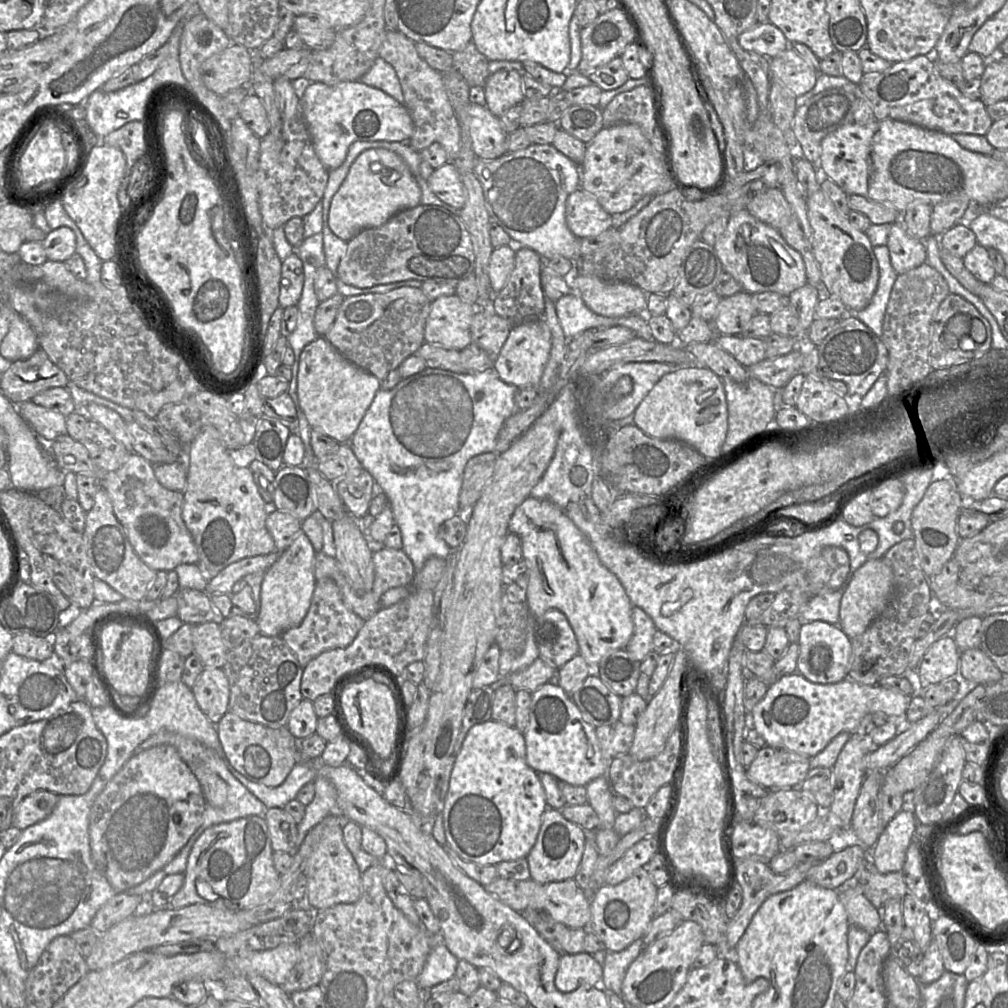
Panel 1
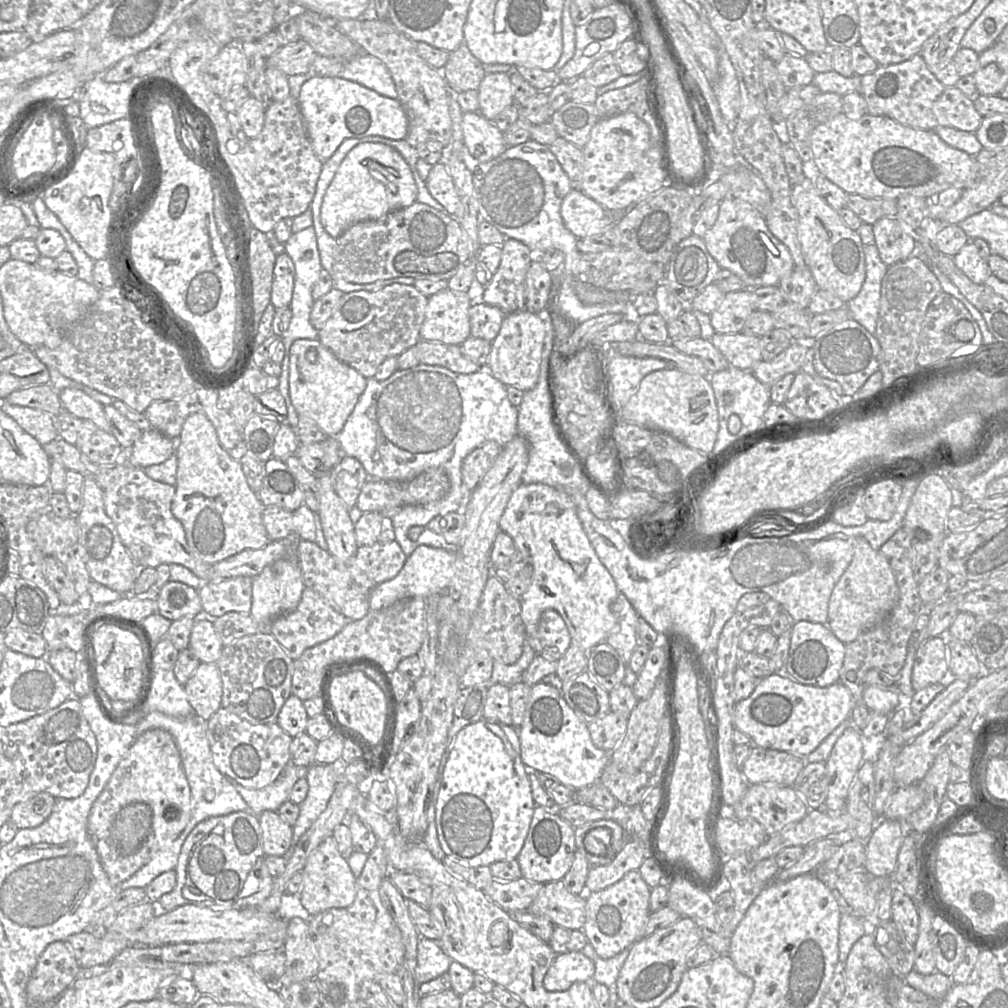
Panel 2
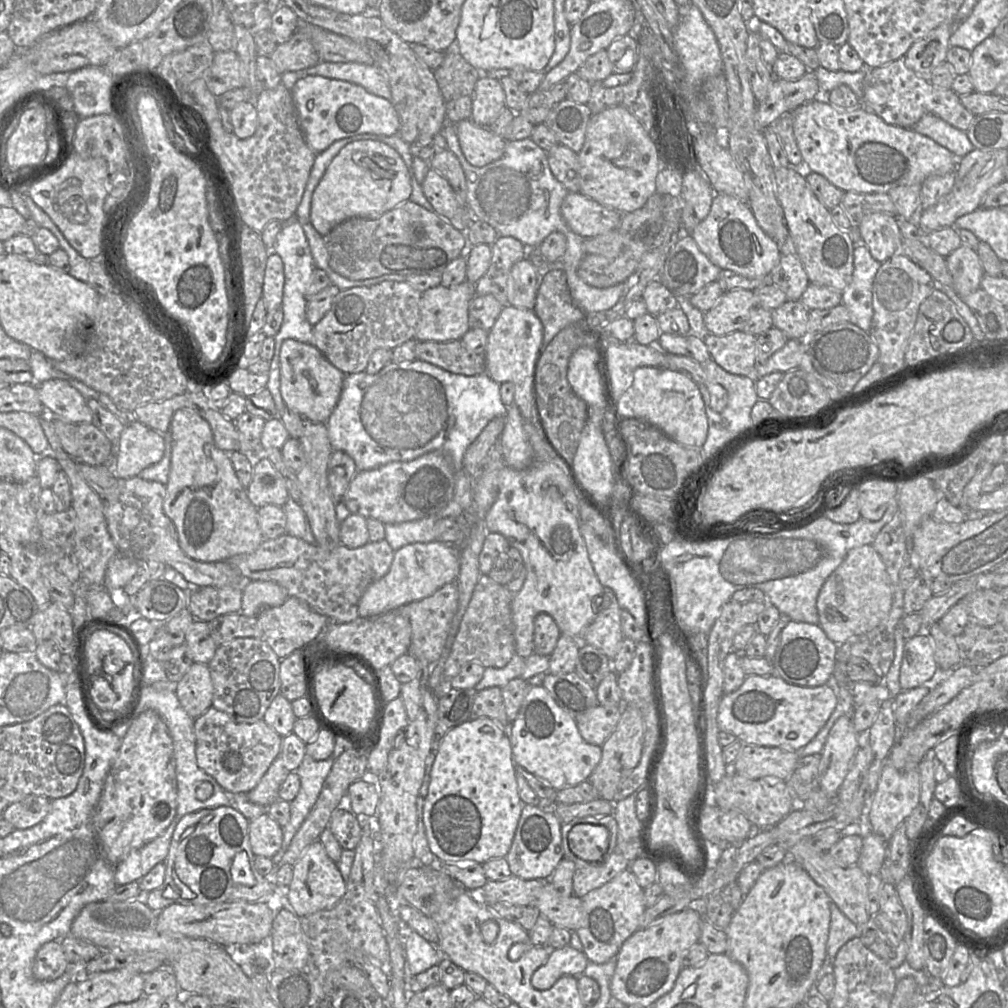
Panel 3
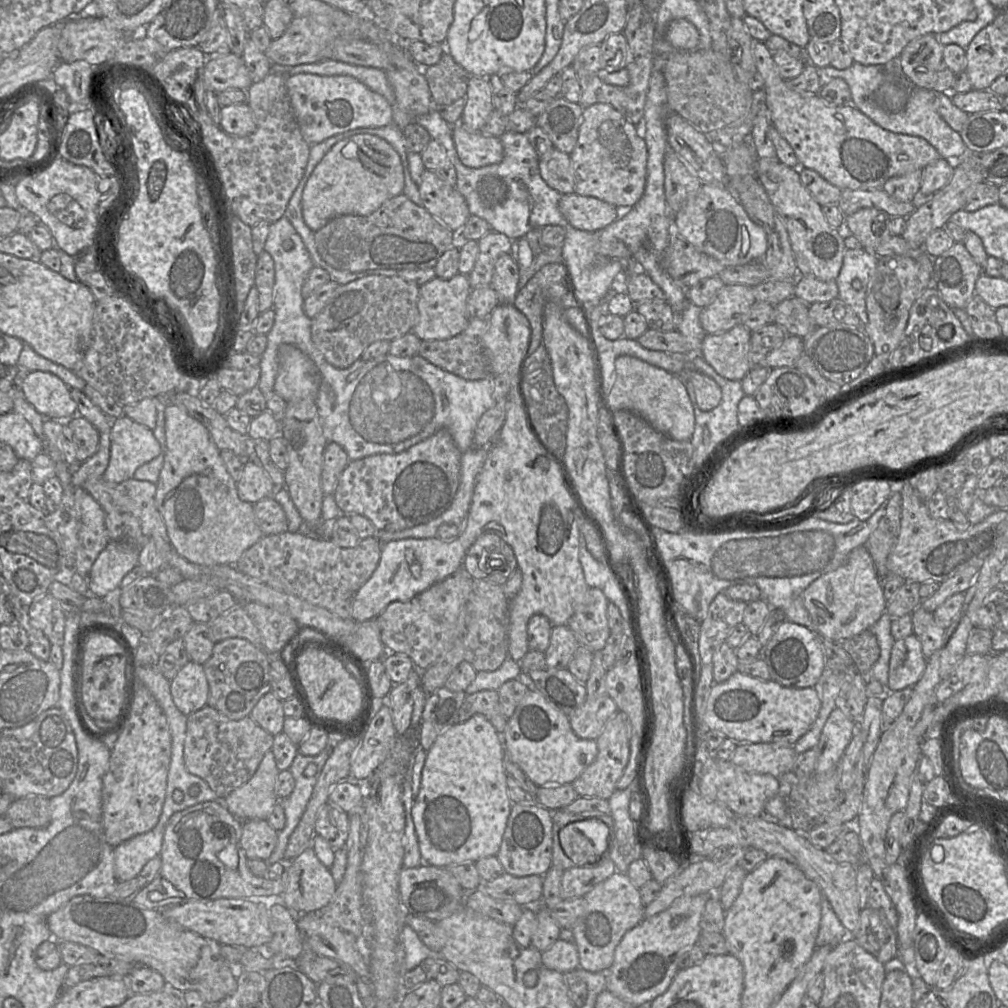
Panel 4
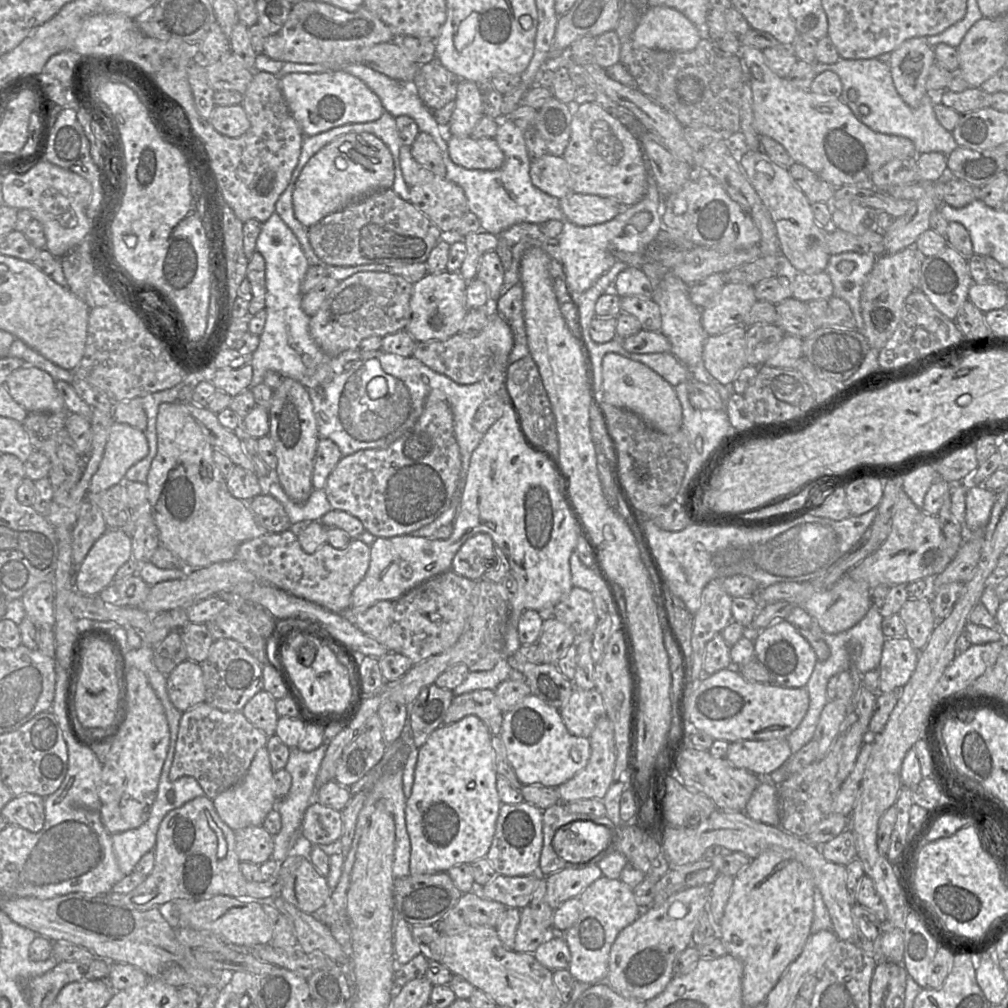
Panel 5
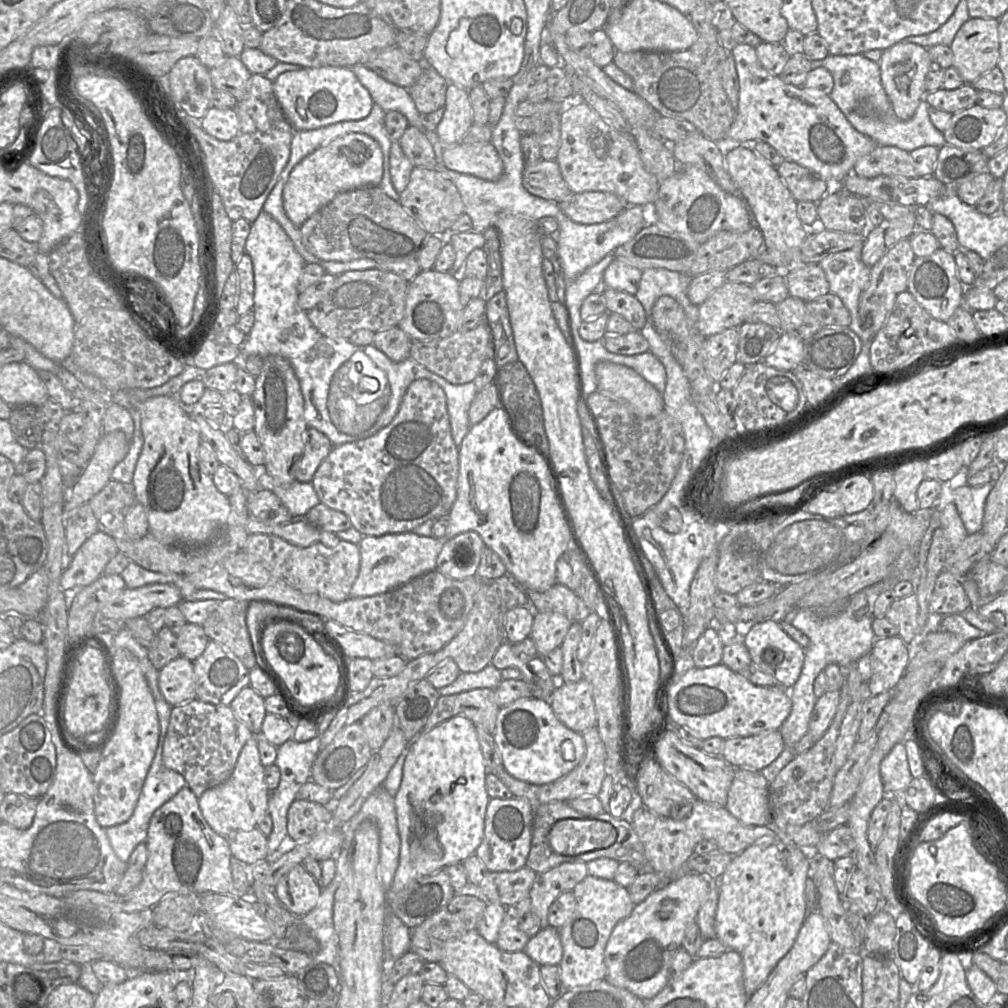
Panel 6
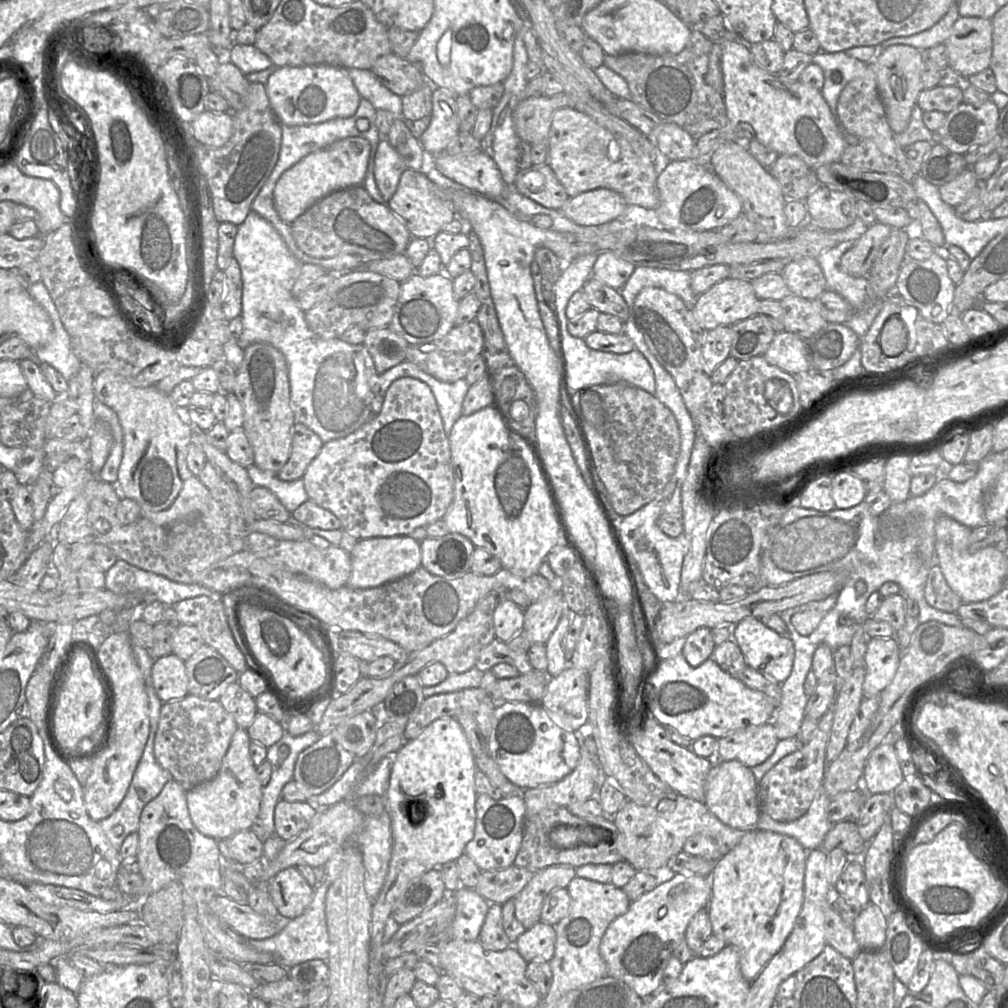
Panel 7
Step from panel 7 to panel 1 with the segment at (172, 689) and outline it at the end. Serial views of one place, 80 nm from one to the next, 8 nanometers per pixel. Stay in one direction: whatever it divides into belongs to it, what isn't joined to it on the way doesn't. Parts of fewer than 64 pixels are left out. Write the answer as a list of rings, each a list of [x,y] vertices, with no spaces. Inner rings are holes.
[[[205,667],[191,687],[203,713],[217,723],[229,711],[230,687],[222,668]]]

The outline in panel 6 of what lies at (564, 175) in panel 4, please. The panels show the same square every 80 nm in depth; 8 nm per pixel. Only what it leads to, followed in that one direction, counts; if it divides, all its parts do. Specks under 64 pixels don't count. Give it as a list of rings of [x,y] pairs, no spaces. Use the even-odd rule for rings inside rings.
[[[541,160],[523,171],[524,188],[532,195],[561,204],[573,193],[555,160]]]

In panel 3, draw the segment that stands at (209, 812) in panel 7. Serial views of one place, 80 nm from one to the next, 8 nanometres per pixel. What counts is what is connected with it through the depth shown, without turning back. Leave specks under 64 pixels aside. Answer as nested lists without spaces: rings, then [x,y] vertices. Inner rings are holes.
[[[276,758],[255,788],[246,793],[248,799],[256,804],[269,807],[278,800],[278,791],[288,775],[281,758]]]

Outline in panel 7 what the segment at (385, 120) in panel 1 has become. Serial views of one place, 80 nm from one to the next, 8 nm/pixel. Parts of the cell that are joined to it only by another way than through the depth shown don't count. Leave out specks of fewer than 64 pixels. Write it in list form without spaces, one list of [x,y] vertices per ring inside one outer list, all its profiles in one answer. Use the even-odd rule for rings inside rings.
[[[326,64],[278,67],[264,84],[270,106],[282,125],[307,125],[355,115],[361,95],[349,70]]]

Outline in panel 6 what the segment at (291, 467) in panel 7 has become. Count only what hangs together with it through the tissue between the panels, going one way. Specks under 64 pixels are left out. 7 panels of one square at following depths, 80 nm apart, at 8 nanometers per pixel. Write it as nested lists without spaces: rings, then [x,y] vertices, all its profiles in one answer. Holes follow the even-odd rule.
[[[308,427],[305,432],[304,451],[291,468],[295,481],[311,483],[320,464],[328,456],[334,445],[322,433]]]

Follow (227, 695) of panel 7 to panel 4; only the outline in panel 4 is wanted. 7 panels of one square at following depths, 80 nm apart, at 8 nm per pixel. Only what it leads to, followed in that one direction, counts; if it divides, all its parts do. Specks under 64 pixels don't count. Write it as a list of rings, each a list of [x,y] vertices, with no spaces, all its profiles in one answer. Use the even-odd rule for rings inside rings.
[[[270,691],[257,702],[250,717],[271,735],[280,734],[286,718],[283,711],[283,701]]]

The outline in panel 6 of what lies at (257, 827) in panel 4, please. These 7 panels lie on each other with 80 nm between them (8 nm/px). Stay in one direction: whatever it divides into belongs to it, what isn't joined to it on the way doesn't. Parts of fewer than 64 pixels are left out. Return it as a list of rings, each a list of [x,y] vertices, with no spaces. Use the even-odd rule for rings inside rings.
[[[255,827],[252,830],[239,831],[228,839],[233,857],[249,865],[255,865],[267,859],[268,837],[258,828]]]

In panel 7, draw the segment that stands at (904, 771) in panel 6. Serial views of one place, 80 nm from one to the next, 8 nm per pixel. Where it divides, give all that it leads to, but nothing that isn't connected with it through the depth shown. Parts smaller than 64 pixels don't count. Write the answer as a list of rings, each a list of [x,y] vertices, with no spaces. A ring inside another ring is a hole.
[[[882,743],[872,751],[862,776],[862,787],[866,792],[892,793],[903,779],[893,743]]]

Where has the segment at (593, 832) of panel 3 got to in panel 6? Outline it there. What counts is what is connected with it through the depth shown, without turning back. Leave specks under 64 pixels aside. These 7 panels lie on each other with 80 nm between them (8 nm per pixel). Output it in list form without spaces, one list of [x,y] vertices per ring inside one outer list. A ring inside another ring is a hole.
[[[568,819],[559,821],[552,827],[548,844],[557,854],[576,856],[608,848],[616,839],[617,832],[609,823]]]

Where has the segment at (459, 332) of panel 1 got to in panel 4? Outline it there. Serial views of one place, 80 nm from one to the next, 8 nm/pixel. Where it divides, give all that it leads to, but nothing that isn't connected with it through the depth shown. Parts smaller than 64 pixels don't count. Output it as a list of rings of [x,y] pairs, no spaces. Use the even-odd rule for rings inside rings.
[[[456,274],[450,279],[435,277],[419,287],[418,321],[412,332],[422,341],[445,340],[461,334],[468,324],[467,303],[471,286],[466,275]]]

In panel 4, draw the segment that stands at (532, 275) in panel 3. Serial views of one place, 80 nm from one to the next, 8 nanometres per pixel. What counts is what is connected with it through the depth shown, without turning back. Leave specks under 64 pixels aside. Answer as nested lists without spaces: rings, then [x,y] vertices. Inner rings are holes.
[[[511,254],[501,255],[495,262],[490,285],[501,304],[512,304],[519,291],[519,267]]]

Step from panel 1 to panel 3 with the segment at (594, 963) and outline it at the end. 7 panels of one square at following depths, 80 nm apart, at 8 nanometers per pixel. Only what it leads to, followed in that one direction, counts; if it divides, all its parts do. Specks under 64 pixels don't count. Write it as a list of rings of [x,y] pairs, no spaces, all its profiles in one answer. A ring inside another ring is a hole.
[[[571,945],[550,950],[547,962],[533,973],[531,984],[536,989],[547,990],[562,976],[582,975],[588,963],[584,952]]]

